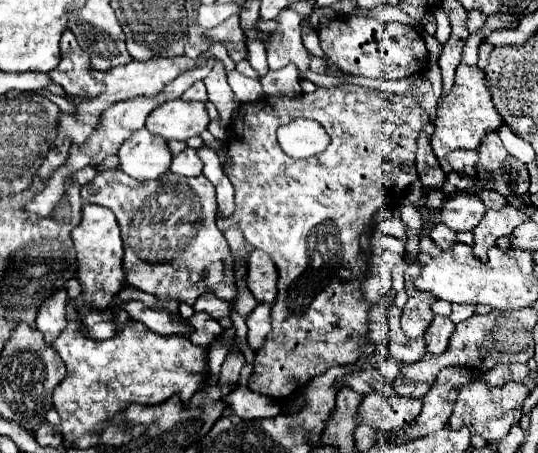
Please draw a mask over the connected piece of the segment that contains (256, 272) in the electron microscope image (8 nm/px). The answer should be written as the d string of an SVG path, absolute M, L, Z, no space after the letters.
M255 250L249 260L249 274L247 274L247 288L253 292L257 302L273 304L277 298L277 268L267 252Z

